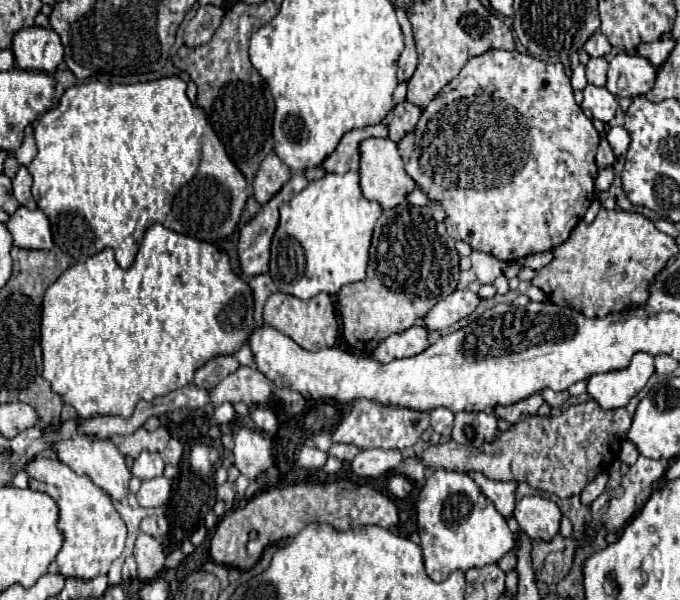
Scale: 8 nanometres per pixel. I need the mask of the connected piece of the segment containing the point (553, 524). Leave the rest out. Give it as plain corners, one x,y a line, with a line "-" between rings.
524,496
516,502
514,518
532,540
550,540
560,530
560,508
542,496

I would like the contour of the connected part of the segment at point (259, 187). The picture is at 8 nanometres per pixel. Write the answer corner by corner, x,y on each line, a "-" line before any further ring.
274,152
268,154
254,178
254,198
258,200
258,204
266,204
268,200
272,200
274,194
278,194
290,180
290,176
290,168

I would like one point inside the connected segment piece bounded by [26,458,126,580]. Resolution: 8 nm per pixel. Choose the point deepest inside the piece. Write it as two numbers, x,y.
94,534

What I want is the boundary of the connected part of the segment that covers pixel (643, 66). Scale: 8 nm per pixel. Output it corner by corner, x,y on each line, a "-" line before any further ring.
622,52
610,62
606,88
618,98
636,98
652,90
654,80
656,72
646,58

